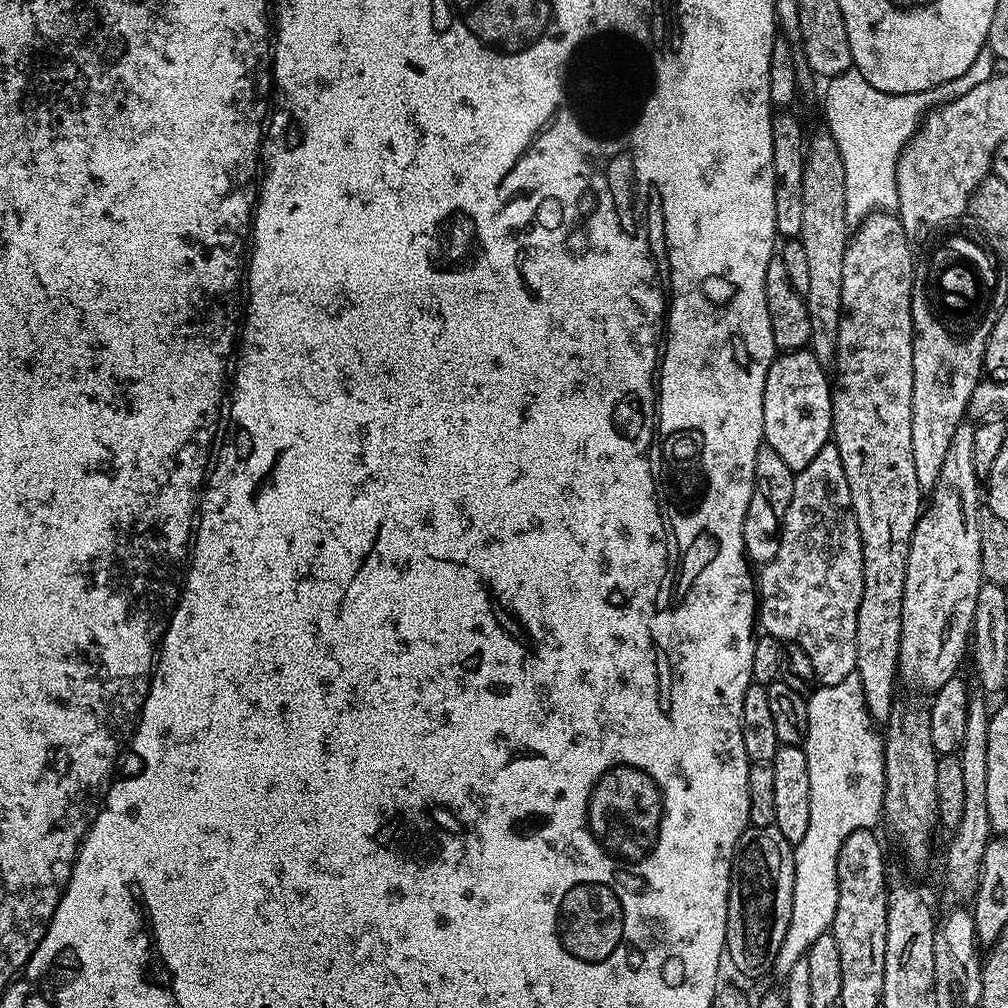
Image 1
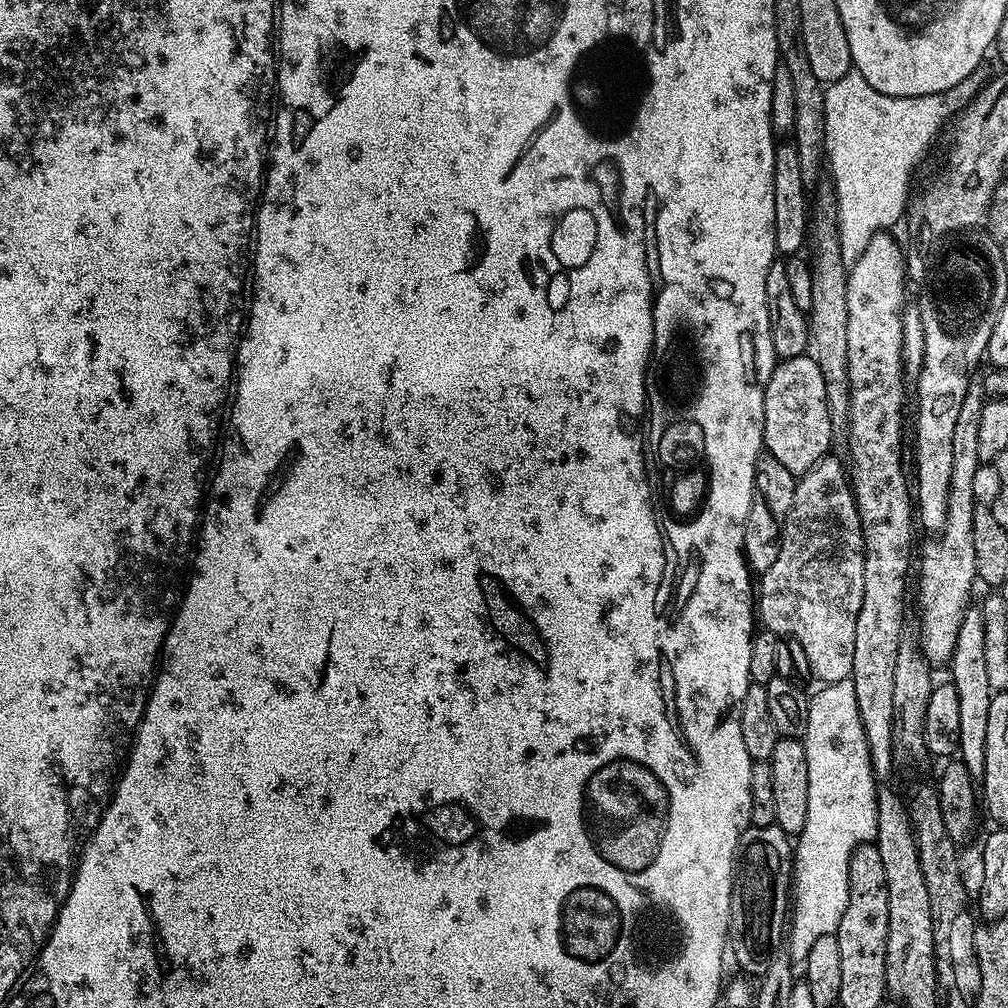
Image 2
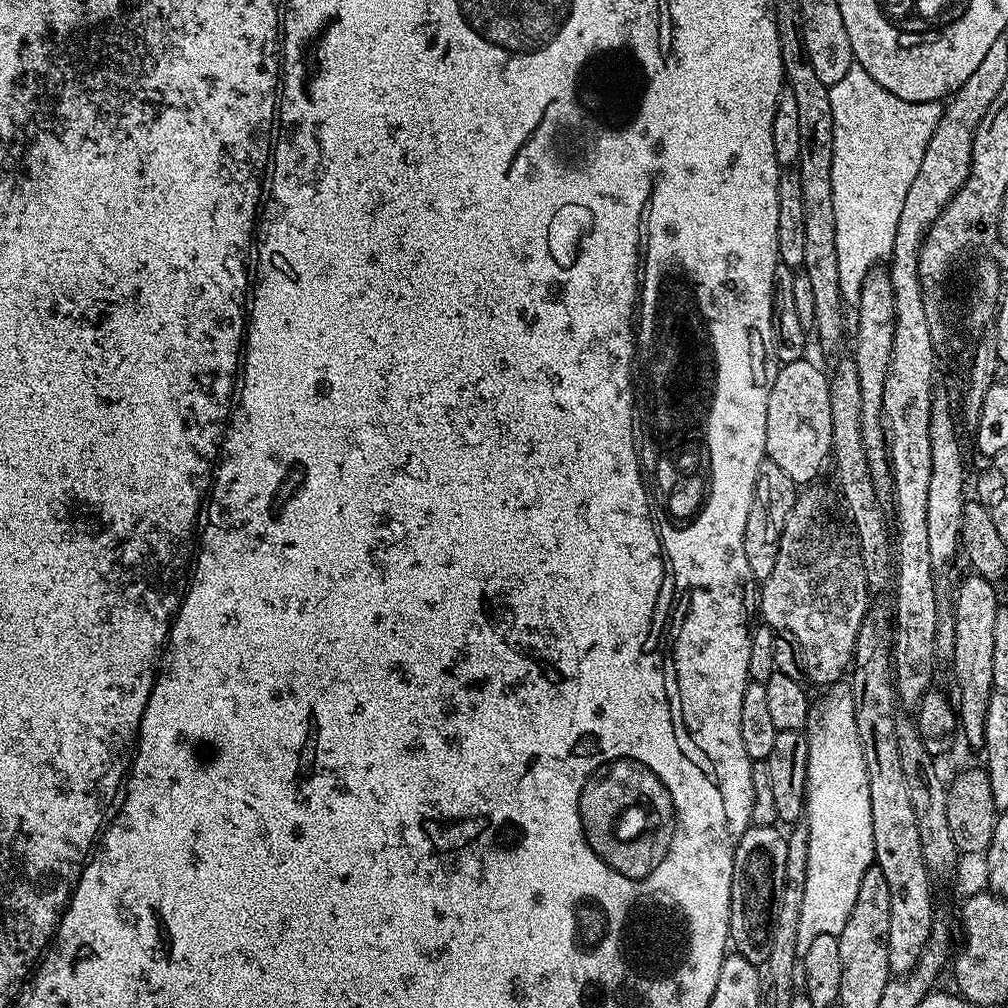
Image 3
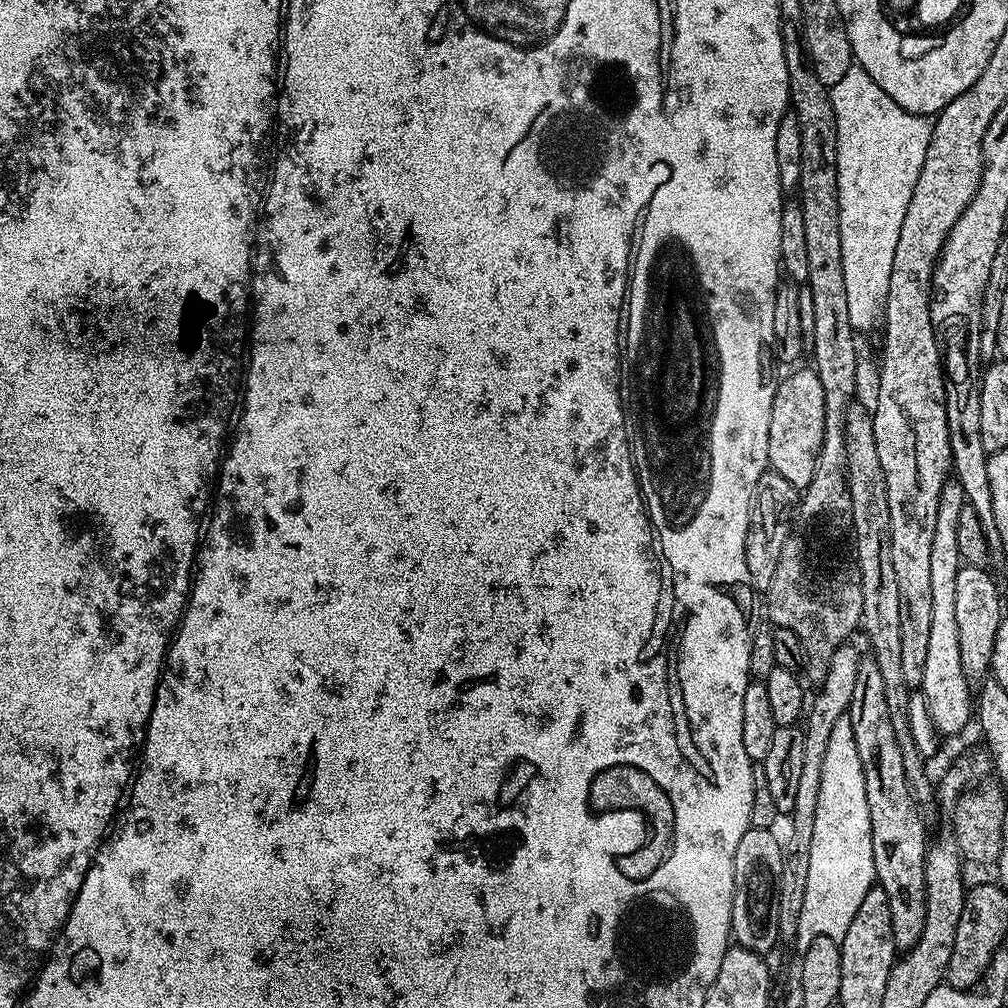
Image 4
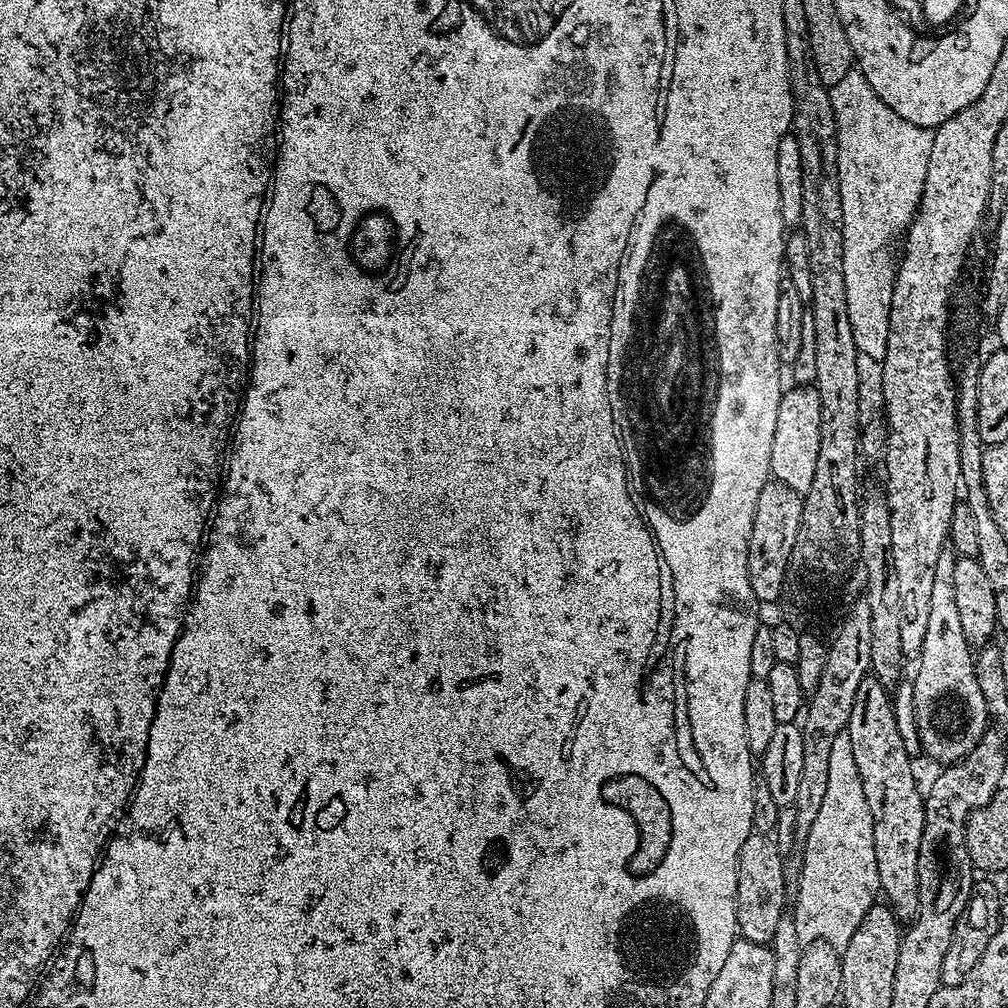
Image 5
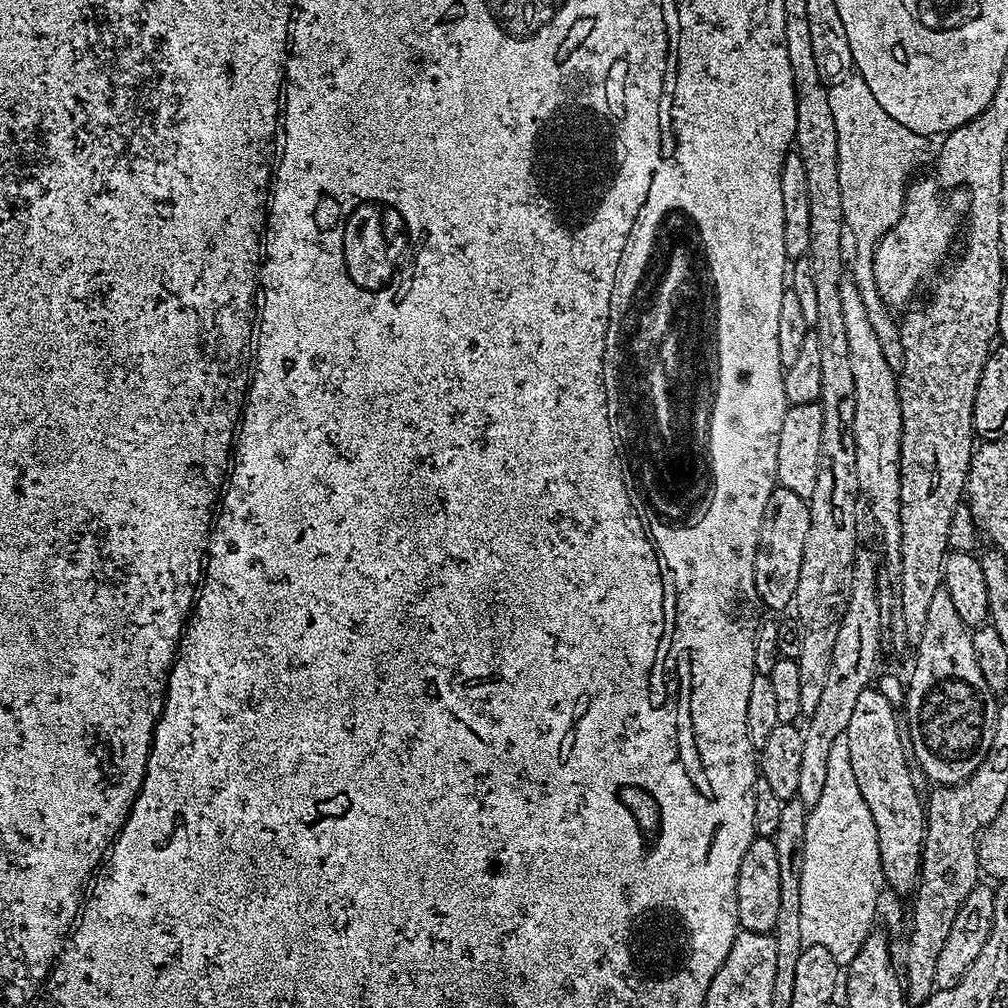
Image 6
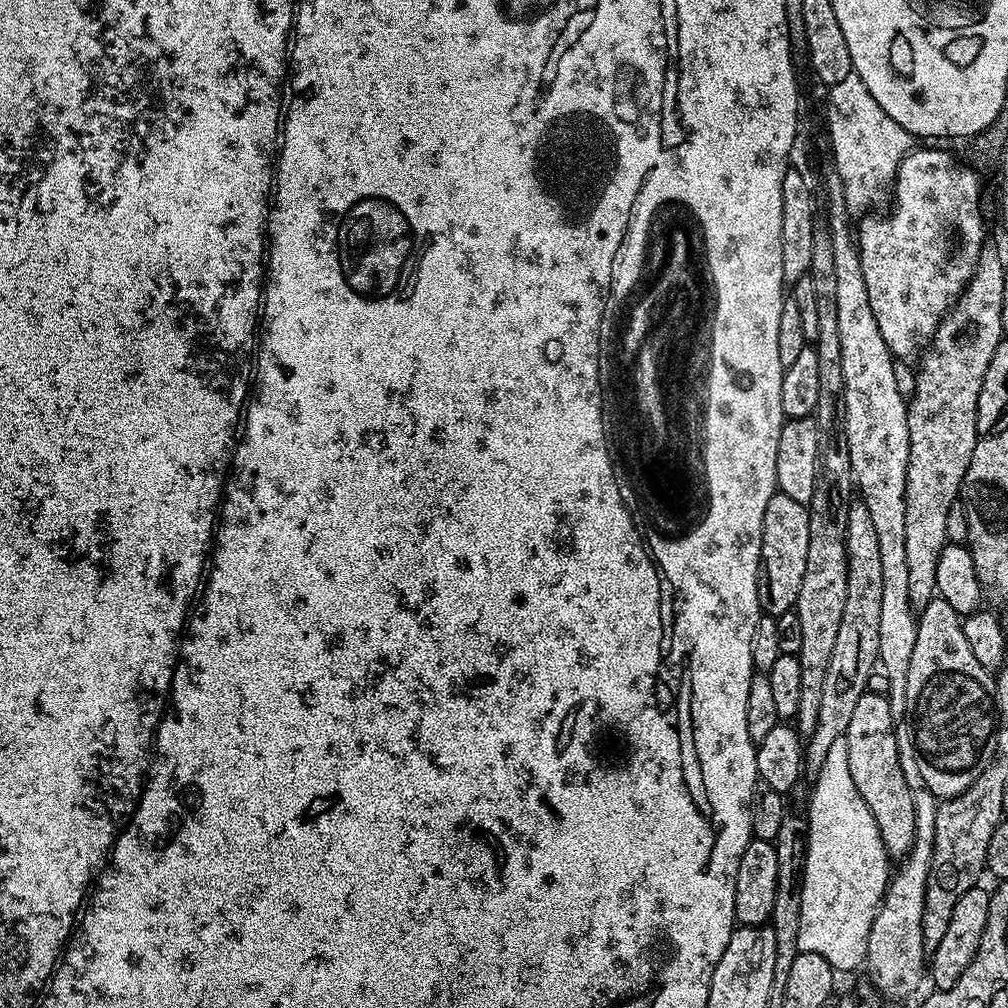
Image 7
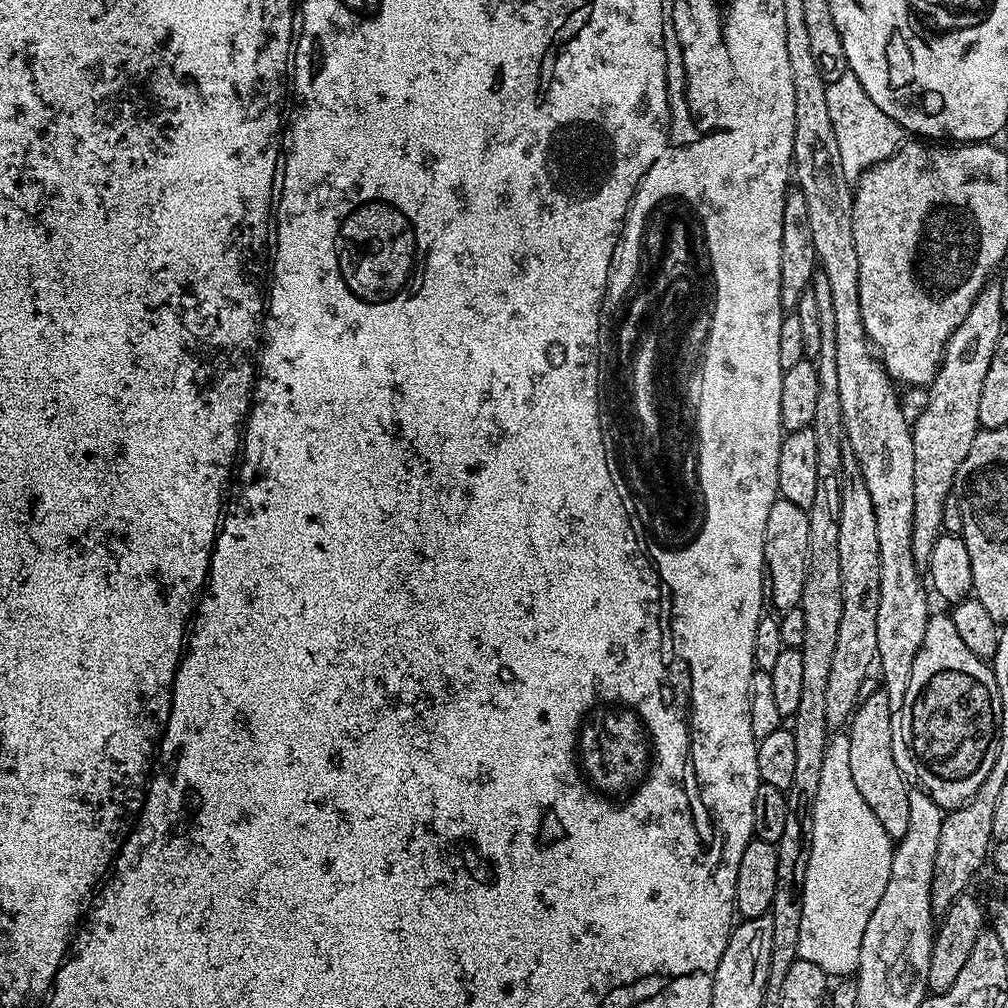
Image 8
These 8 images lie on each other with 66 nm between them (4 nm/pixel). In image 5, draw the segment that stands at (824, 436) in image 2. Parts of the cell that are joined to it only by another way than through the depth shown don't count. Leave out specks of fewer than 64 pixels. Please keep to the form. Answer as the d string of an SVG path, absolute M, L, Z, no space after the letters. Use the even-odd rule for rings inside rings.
M792 386L778 402L778 422L774 425L774 446L770 446L771 475L790 490L801 494L810 490L818 466L818 442L822 430L822 402L815 386Z

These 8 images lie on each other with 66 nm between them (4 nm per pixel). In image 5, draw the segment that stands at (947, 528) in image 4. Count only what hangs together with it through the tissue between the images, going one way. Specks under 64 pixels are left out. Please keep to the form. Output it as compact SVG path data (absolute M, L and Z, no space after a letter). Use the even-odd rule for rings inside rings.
M945 550L938 554L938 563L934 569L934 587L930 594L930 615L928 615L928 625L926 626L926 642L922 642L922 650L918 657L920 665L916 668L916 681L912 684L912 716L916 719L916 736L920 739L920 744L924 747L924 752L932 760L937 760L937 765L947 766L954 764L958 760L963 760L966 754L970 754L970 750L974 750L974 746L978 746L978 742L982 738L982 734L989 731L990 717L988 715L988 707L985 699L982 698L982 689L978 686L978 678L976 677L976 662L974 652L970 645L966 642L966 634L962 634L962 621L958 615L958 605L954 599L954 566L957 562L957 555L951 550Z

